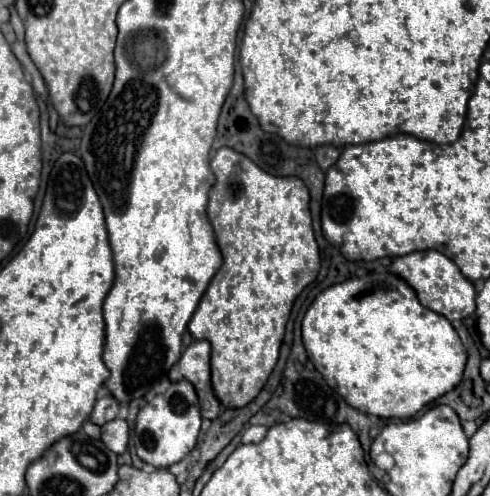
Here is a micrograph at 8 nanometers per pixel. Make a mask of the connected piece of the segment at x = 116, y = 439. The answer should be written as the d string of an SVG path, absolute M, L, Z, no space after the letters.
M111 420L101 428L101 442L115 454L123 454L127 450L129 440L129 426L125 420Z

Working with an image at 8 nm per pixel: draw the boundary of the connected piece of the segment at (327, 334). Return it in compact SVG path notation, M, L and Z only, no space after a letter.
M389 270L373 272L361 278L355 276L319 292L305 312L301 334L311 362L325 382L329 386L335 384L337 394L341 394L353 408L381 418L415 416L425 404L451 392L461 382L467 362L467 352L451 322L445 316L421 306L415 290Z

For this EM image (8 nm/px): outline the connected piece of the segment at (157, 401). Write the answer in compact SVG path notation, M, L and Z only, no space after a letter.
M179 380L179 382L171 382L171 386L163 392L157 394L145 408L139 410L137 420L135 420L135 430L133 430L133 440L135 440L135 450L137 456L143 462L153 464L155 468L169 468L171 464L179 462L181 458L185 458L197 444L197 436L199 436L199 428L201 428L201 414L199 414L199 400L195 394L195 388L191 382L187 380Z

